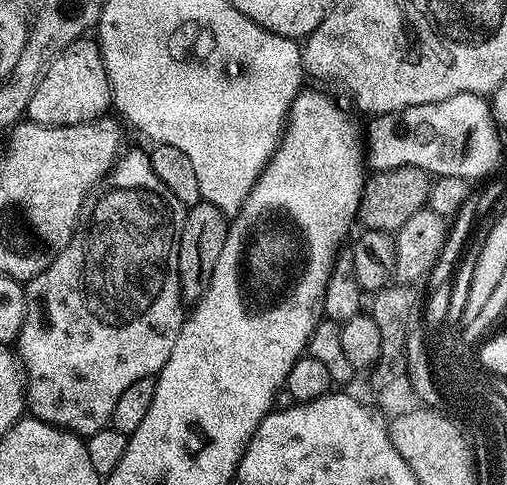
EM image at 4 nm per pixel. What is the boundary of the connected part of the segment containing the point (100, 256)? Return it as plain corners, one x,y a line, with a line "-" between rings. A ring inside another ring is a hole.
131,149
116,160
109,173
109,181
115,186
108,193
103,193
95,201
91,209
91,222
80,228
71,241
49,263
49,267
41,274
34,277
25,285
25,323
19,332
17,342
17,361
21,366
22,376
25,378
25,405
30,416
69,433
77,433
86,439
97,431
108,428
113,415
113,407
117,407
117,399
121,391
126,391
137,379
155,377
165,367
169,354
173,352
173,343
177,343
177,335
183,326
185,316
185,300
179,289
178,279
178,247
181,239
185,206
157,179
151,166
150,156
139,149

